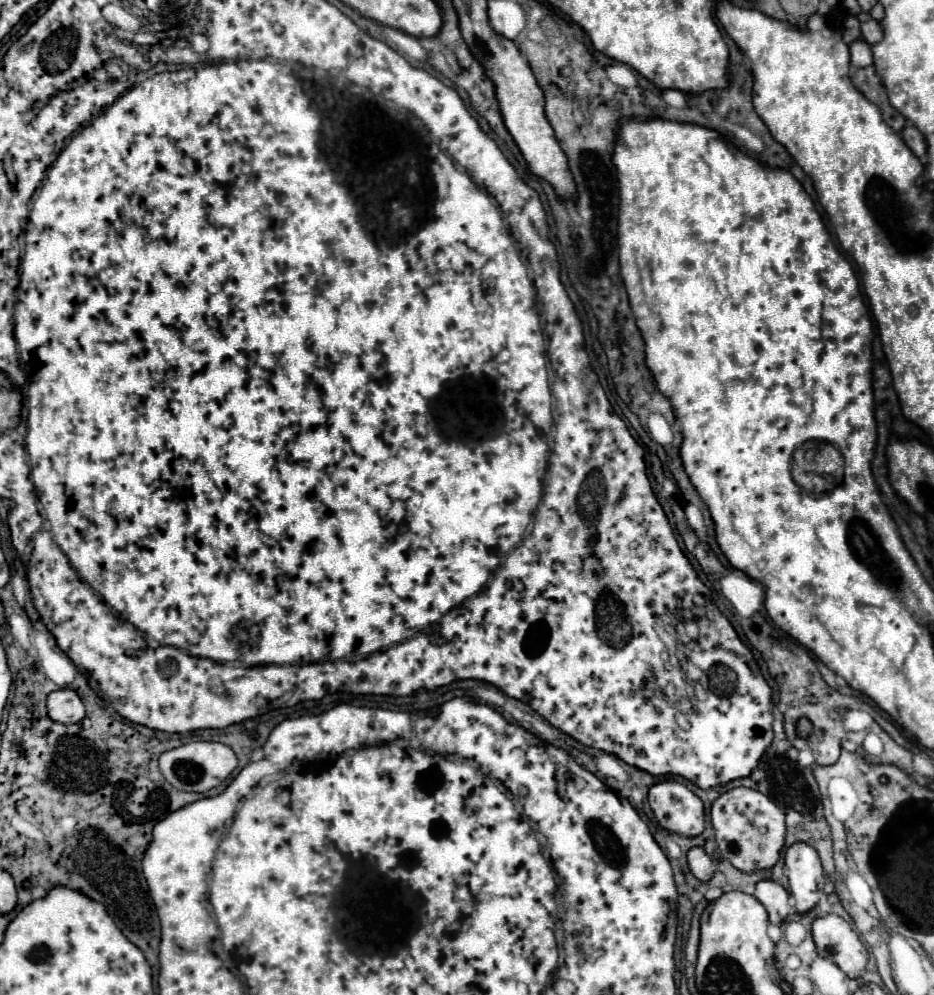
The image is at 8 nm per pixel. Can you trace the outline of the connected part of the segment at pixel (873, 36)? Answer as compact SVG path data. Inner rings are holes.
M860 11L858 13L858 21L860 21L860 29L862 29L862 35L866 39L866 43L878 43L882 39L882 27L878 21L874 21L868 13Z

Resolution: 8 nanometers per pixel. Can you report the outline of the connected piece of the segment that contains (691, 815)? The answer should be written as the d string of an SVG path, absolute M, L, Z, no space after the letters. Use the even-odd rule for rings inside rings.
M662 781L650 787L650 809L670 833L696 837L704 831L704 805L702 801L678 781Z

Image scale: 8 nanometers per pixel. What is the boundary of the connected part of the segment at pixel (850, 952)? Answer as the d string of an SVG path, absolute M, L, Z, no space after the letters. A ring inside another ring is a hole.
M818 917L812 925L812 935L820 957L838 965L850 979L860 979L866 971L868 951L858 933L842 917Z

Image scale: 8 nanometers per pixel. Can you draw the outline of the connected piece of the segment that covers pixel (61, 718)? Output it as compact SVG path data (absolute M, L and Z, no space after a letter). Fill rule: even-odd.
M72 689L52 691L46 699L46 707L48 707L48 717L64 725L80 723L84 719L84 703Z

